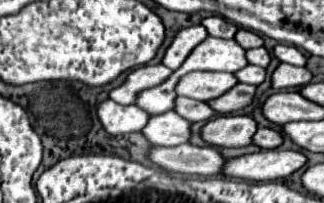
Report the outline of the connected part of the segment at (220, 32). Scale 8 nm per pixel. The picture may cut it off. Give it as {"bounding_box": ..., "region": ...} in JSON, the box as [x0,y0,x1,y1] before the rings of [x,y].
{"bounding_box":[202,16,238,38],"region":[[[220,16],[204,18],[202,26],[206,26],[208,34],[214,36],[214,38],[234,38],[236,30],[238,30],[238,26],[234,22],[228,22],[228,20],[220,18]]]}

